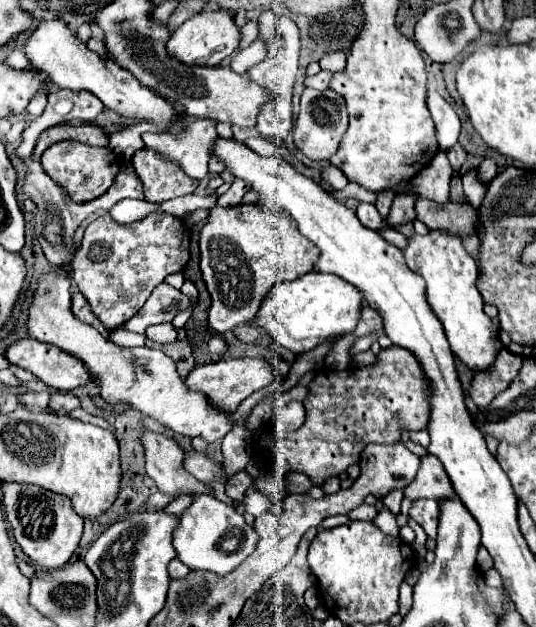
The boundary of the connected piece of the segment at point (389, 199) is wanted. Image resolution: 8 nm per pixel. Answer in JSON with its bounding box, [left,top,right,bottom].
[375,189,395,219]

